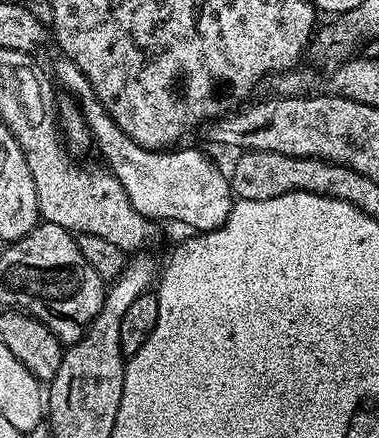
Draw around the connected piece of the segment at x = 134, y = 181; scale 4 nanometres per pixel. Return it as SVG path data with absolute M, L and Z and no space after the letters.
M59 58L55 64L58 87L67 88L68 97L79 105L87 129L91 131L93 148L103 155L102 163L115 175L117 182L125 186L133 210L137 210L148 220L176 220L196 233L217 230L229 218L233 193L228 173L223 172L203 152L195 148L179 146L174 150L150 150L142 148L133 138L129 138L101 106L89 78L71 60Z

